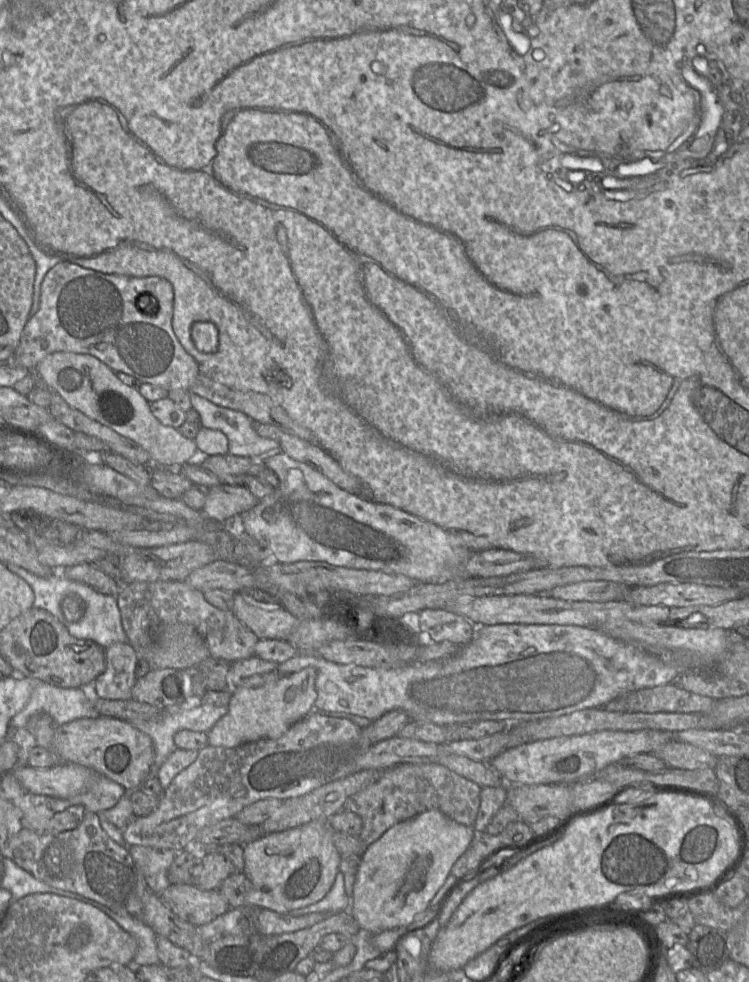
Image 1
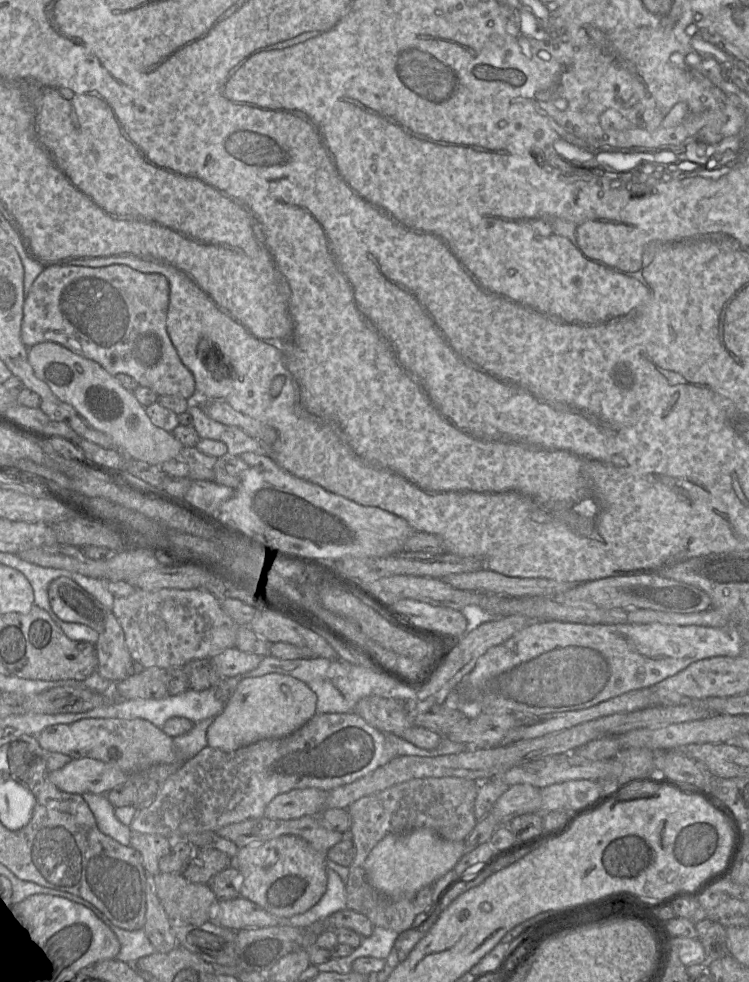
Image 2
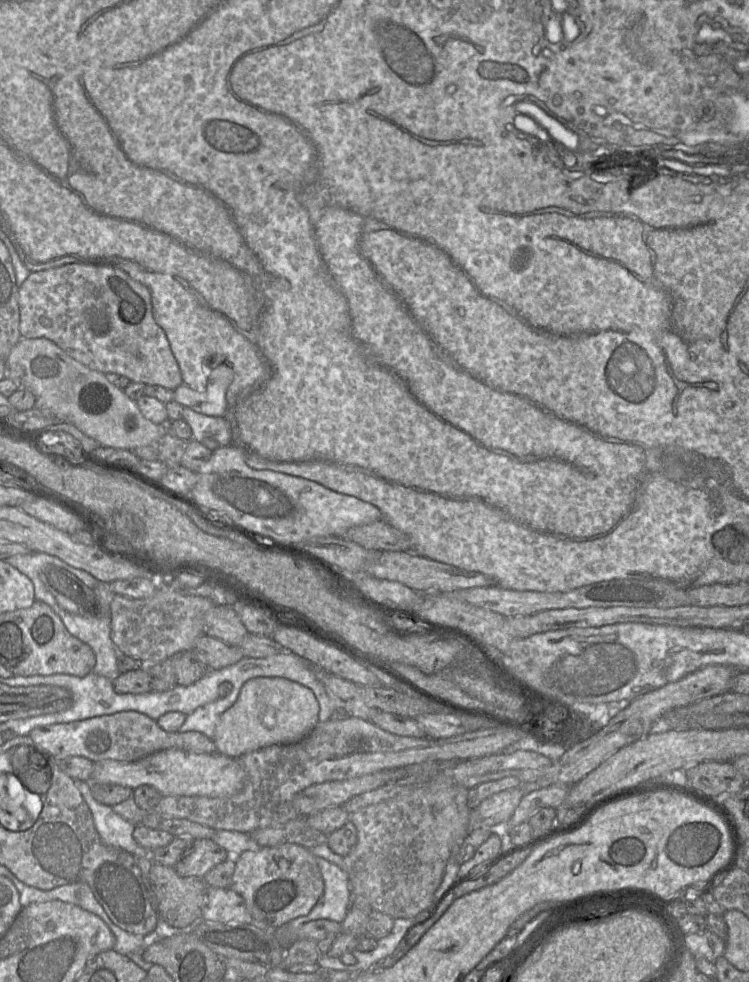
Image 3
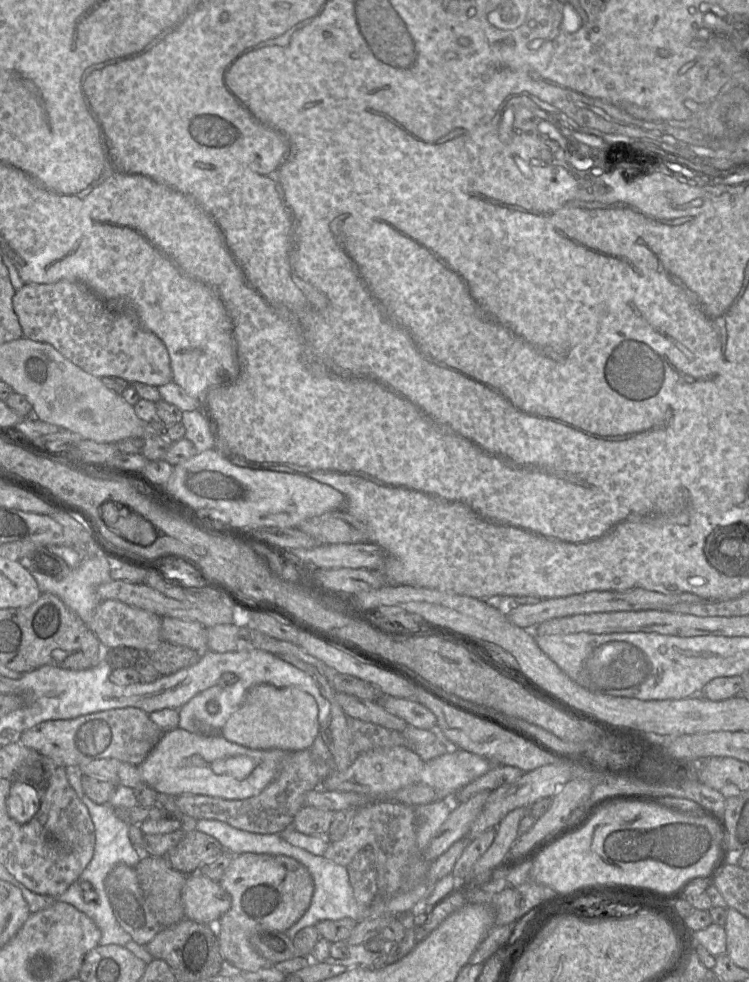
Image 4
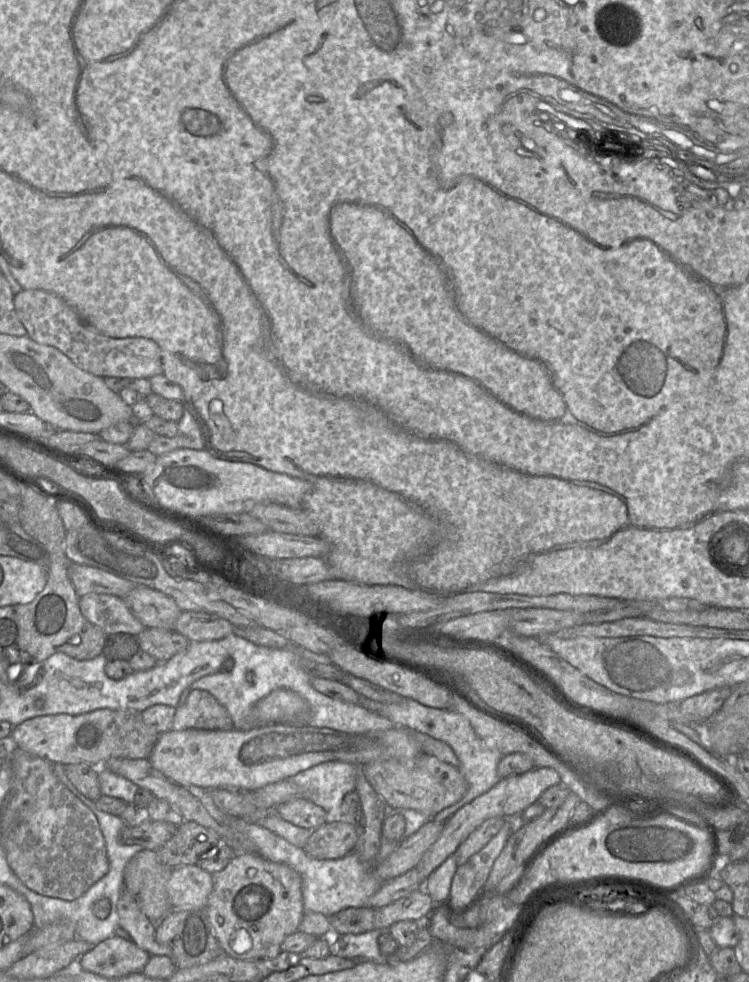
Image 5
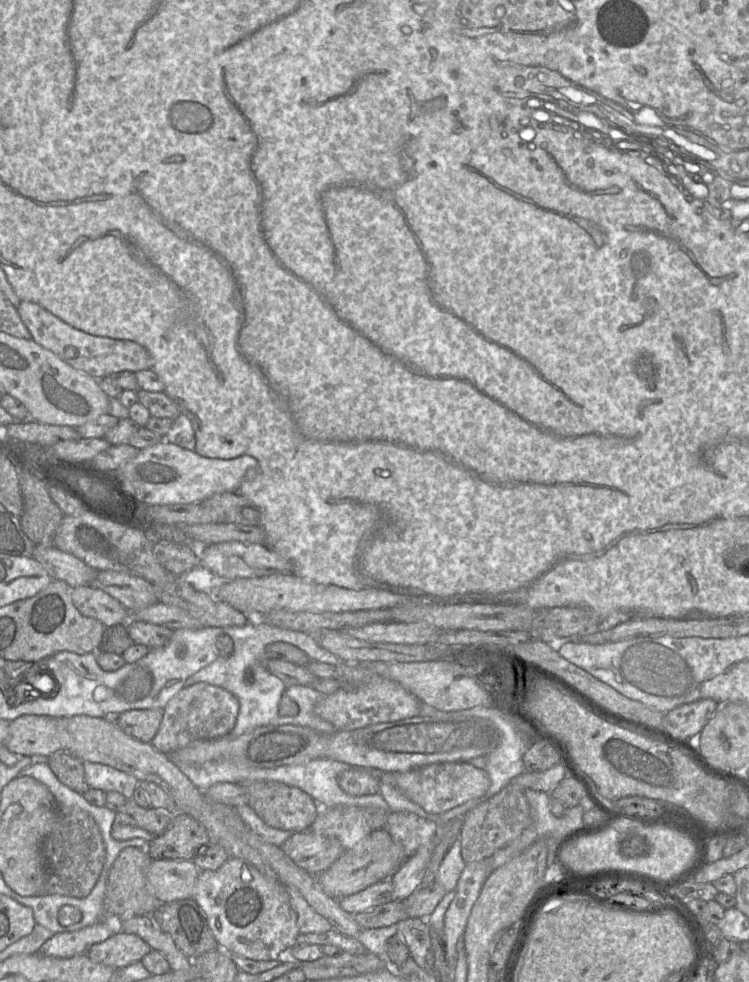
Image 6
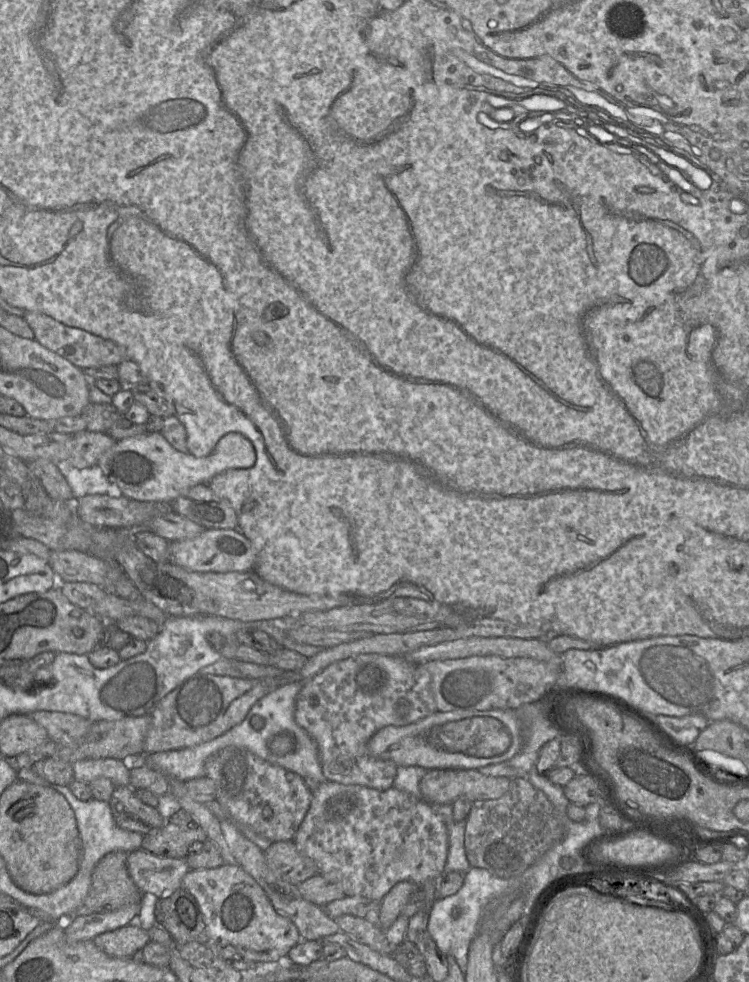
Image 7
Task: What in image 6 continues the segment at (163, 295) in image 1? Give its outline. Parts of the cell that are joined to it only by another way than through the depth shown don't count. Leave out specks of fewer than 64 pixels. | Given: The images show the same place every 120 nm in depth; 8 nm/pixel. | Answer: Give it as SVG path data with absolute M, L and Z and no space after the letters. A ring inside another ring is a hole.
M21 300L16 309L21 321L36 343L58 355L73 368L95 379L109 376L114 372L130 371L136 373L152 367L152 359L147 349L136 342L87 334L68 325L40 305L30 301Z

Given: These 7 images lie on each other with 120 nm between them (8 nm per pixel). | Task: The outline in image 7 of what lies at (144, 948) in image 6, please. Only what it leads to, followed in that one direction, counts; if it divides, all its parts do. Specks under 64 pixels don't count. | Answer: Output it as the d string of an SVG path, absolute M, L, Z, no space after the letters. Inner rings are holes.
M134 922L117 930L102 933L93 941L100 950L111 957L132 958L151 940L148 931Z

